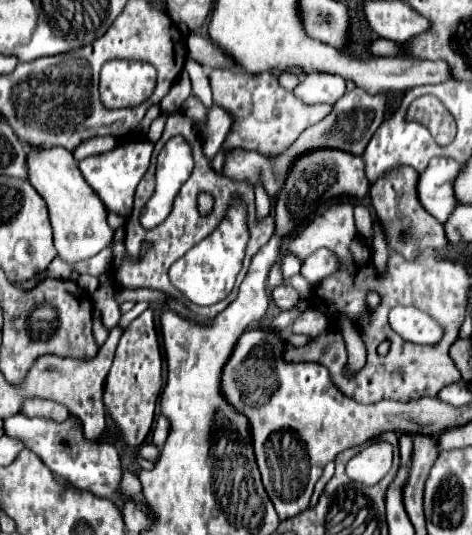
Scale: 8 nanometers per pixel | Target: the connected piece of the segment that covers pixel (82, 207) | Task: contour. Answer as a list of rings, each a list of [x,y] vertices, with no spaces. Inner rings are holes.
[[[53,147],[43,151],[31,149],[27,157],[27,165],[29,165],[31,185],[37,189],[37,193],[45,199],[49,207],[49,217],[51,217],[53,237],[59,257],[73,264],[81,259],[89,259],[99,251],[111,247],[113,267],[117,269],[125,261],[125,243],[113,239],[113,229],[107,225],[107,209],[101,203],[101,199],[97,199],[97,193],[83,181],[83,175],[73,155],[63,147]]]

